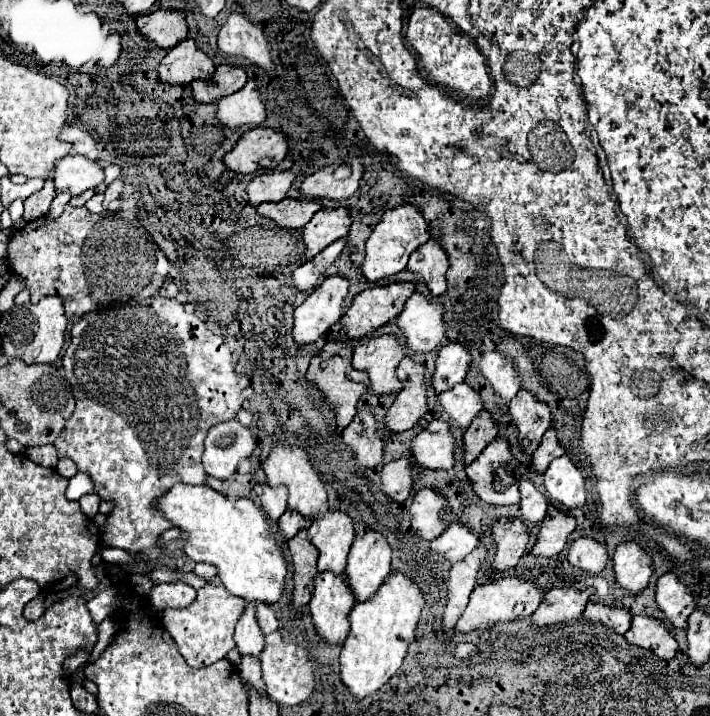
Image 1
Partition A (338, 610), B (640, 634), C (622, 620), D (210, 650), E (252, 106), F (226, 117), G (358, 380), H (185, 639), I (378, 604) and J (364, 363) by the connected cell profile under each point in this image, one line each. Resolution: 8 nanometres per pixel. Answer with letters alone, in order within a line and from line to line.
A
B
C
D H
E F
G
I
J

